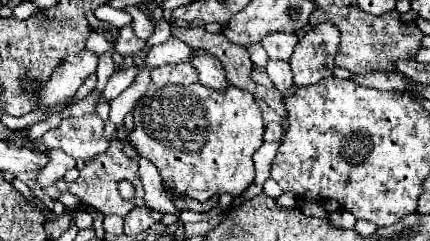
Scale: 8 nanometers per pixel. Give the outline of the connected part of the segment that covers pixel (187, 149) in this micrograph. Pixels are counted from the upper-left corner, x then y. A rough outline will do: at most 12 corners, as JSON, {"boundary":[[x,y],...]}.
{"boundary":[[235,85],[153,87],[129,135],[173,195],[241,195],[265,129]]}

